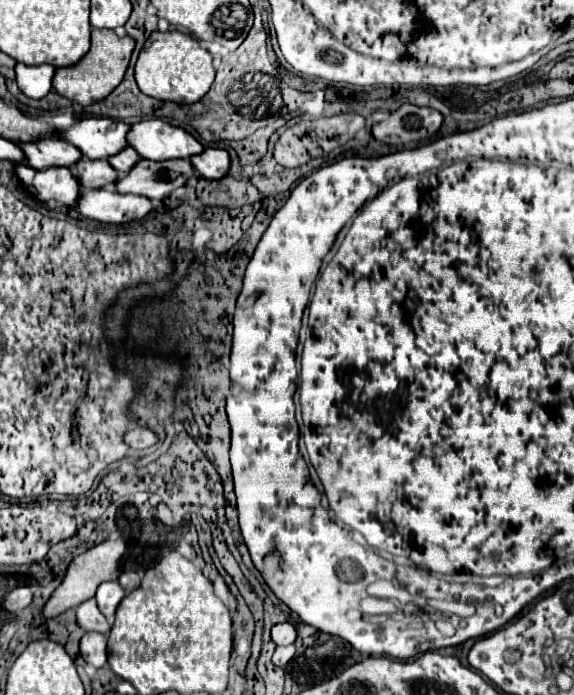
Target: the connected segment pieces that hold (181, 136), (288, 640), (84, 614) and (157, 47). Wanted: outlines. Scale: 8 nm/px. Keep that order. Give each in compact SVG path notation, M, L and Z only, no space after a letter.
M142 120L130 130L130 146L142 158L164 162L172 158L190 158L204 150L204 146L184 128L162 120Z
M280 622L272 628L272 640L278 646L286 646L286 644L294 644L296 640L296 628L290 622Z
M94 598L82 602L82 604L76 608L76 618L78 618L78 624L80 624L86 632L96 630L96 632L102 632L102 634L104 634L104 632L110 630L108 622L106 622L104 614L98 610Z
M178 30L152 32L136 62L136 82L140 90L156 100L178 104L198 102L210 90L214 74L210 52L204 50L196 38Z

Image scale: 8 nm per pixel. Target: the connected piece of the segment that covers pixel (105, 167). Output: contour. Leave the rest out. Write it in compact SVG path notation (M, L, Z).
M82 158L82 162L78 162L78 166L72 166L70 170L82 182L82 188L86 192L106 188L118 180L118 172L108 164L108 160Z

